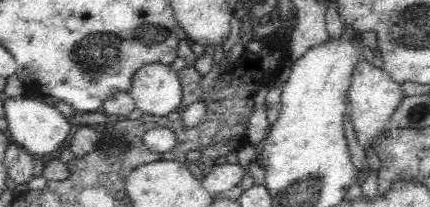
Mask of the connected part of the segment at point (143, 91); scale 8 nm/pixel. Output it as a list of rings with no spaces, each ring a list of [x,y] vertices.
[[[161,63],[146,64],[136,70],[131,81],[133,82],[131,97],[136,102],[136,108],[153,117],[168,115],[171,111],[174,111],[183,99],[180,76],[181,74],[174,72],[171,66],[168,67]]]

